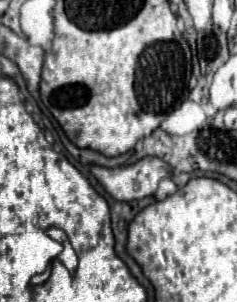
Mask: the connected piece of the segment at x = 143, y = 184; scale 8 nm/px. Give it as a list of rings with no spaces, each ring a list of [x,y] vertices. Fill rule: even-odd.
[[[144,157],[134,165],[124,167],[98,167],[90,165],[90,173],[116,201],[134,201],[154,195],[158,181],[170,177],[170,167],[158,157]]]

